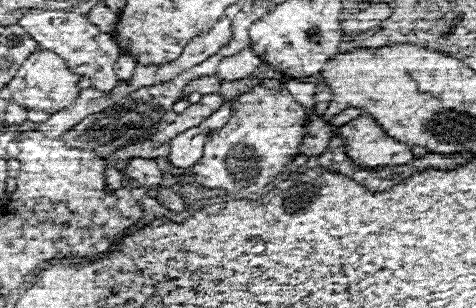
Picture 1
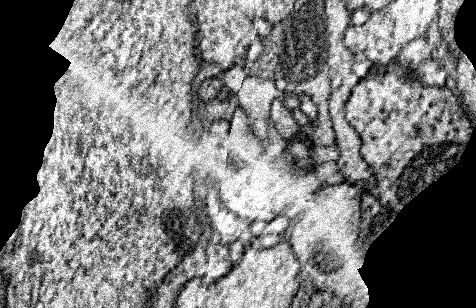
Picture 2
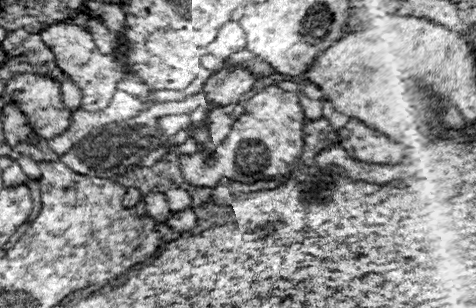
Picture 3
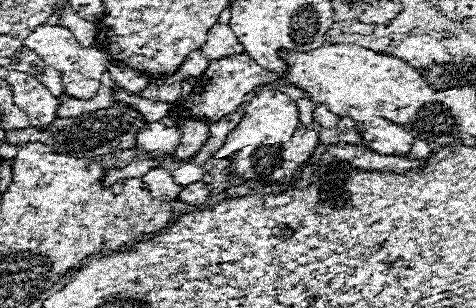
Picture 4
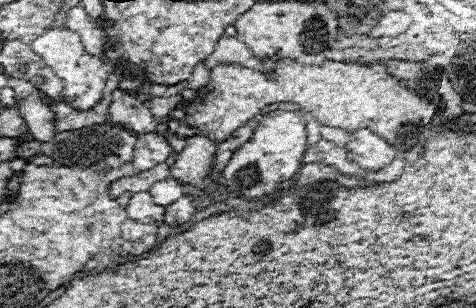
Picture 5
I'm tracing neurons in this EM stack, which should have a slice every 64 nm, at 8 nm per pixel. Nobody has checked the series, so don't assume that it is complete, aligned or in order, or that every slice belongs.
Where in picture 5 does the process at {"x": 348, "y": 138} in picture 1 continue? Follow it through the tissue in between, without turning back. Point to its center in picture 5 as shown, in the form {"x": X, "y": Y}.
{"x": 369, "y": 151}

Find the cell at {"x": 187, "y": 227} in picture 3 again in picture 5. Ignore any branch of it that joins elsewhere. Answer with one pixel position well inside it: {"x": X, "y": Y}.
{"x": 184, "y": 210}

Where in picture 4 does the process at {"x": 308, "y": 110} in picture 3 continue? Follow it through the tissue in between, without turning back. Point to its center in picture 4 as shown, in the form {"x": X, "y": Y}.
{"x": 307, "y": 107}

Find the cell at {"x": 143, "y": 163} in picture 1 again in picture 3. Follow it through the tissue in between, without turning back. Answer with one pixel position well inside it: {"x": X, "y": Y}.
{"x": 156, "y": 204}

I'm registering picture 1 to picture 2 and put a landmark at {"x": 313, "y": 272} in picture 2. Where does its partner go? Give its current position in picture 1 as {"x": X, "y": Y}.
{"x": 333, "y": 38}

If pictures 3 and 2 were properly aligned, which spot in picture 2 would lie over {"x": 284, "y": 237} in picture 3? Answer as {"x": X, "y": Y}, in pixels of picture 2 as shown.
{"x": 140, "y": 189}

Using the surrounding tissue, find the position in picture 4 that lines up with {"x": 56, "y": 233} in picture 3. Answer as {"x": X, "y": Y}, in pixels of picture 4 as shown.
{"x": 28, "y": 208}

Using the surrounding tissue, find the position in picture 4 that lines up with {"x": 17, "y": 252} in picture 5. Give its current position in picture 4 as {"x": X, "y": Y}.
{"x": 35, "y": 237}

